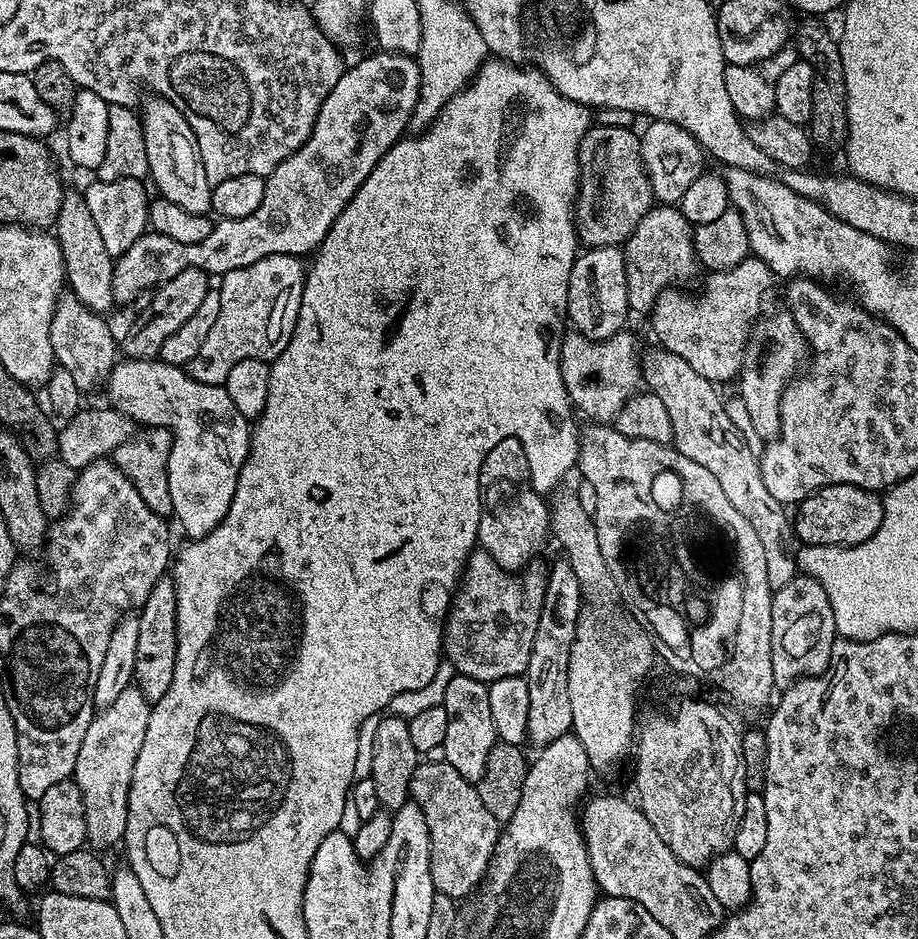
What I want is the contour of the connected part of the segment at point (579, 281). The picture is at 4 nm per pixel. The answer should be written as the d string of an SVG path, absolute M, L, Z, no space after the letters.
M619 247L589 248L577 255L574 266L570 270L570 286L568 287L568 315L571 327L581 332L586 338L605 340L614 334L625 331L624 324L630 319L628 299L626 298L626 262L623 251Z

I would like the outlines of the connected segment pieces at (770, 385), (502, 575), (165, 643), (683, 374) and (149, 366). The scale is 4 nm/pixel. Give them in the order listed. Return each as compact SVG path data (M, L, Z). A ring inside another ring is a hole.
M781 306L777 312L769 311L756 321L748 341L748 351L744 354L744 365L738 377L738 395L746 402L754 429L764 442L775 440L780 432L780 407L786 386L797 375L796 363L800 355L805 355L804 335L794 322L791 311ZM769 315L769 316L768 316ZM768 316L768 317L767 317Z
M485 550L473 551L469 556L444 626L444 648L452 648L452 653L448 656L456 656L452 665L459 675L491 682L504 678L504 672L511 676L524 676L527 673L534 636L540 626L540 612L544 609L546 576L540 572L533 576L524 575L528 574L505 572Z
M171 579L159 580L146 602L138 609L138 650L135 683L149 702L155 702L170 690L176 661L176 586Z
M652 346L649 352L647 349L643 353L642 380L654 395L662 398L662 406L666 406L666 414L670 414L674 447L682 454L686 454L686 458L698 462L698 466L710 470L710 474L714 474L714 478L718 478L726 498L730 498L731 504L738 509L738 514L742 514L742 518L746 518L746 522L750 522L750 526L754 526L754 530L762 542L762 551L766 553L766 574L770 586L774 590L786 586L786 582L790 582L790 578L798 575L794 547L792 548L794 528L790 523L789 513L787 516L784 513L787 512L785 505L780 504L778 498L771 496L770 490L766 490L766 482L762 482L760 473L760 461L757 457L752 456L746 438L739 433L737 426L730 422L730 417L726 412L725 397L720 397L716 393L717 385L711 380L702 378L702 374L698 374L698 370L694 370L694 366L690 366L690 362L678 358L678 354L667 352L665 348L659 346Z
M121 359L109 374L106 381L108 388L107 403L121 412L131 416L140 426L163 426L174 433L174 470L168 474L170 490L171 515L180 519L180 528L185 537L197 540L210 532L226 516L230 510L230 502L234 498L234 490L238 486L238 474L242 474L242 466L248 457L250 443L250 422L242 414L238 414L238 406L234 406L230 394L219 384L198 382L189 376L183 367L167 364L165 360Z

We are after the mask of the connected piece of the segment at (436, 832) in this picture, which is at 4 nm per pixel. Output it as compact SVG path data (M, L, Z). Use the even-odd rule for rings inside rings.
M428 758L416 765L412 779L411 803L416 804L426 818L426 826L430 834L430 874L432 886L436 892L446 894L452 900L463 901L463 896L468 896L472 891L481 887L482 881L488 875L488 864L492 861L494 846L498 842L502 825L486 810L482 798L478 794L476 784L471 780L462 778L454 766L450 766L443 758Z

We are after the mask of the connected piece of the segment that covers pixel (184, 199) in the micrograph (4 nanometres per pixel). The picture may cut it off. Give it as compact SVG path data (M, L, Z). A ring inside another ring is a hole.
M152 94L149 97L142 104L142 119L150 180L156 183L156 188L160 191L157 193L163 199L174 202L174 206L182 206L182 210L190 210L192 214L211 213L213 184L206 178L200 147L194 130L190 130L190 122L186 122L178 106L174 106L163 96Z

